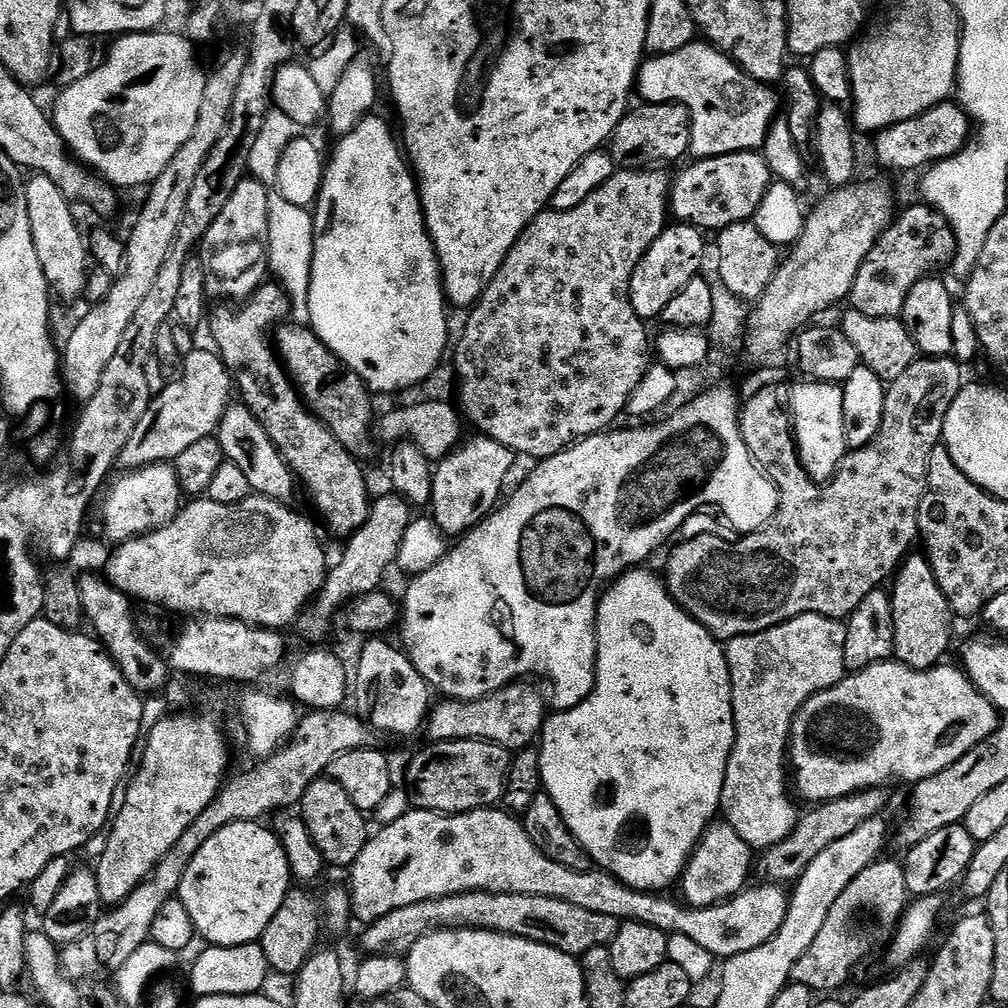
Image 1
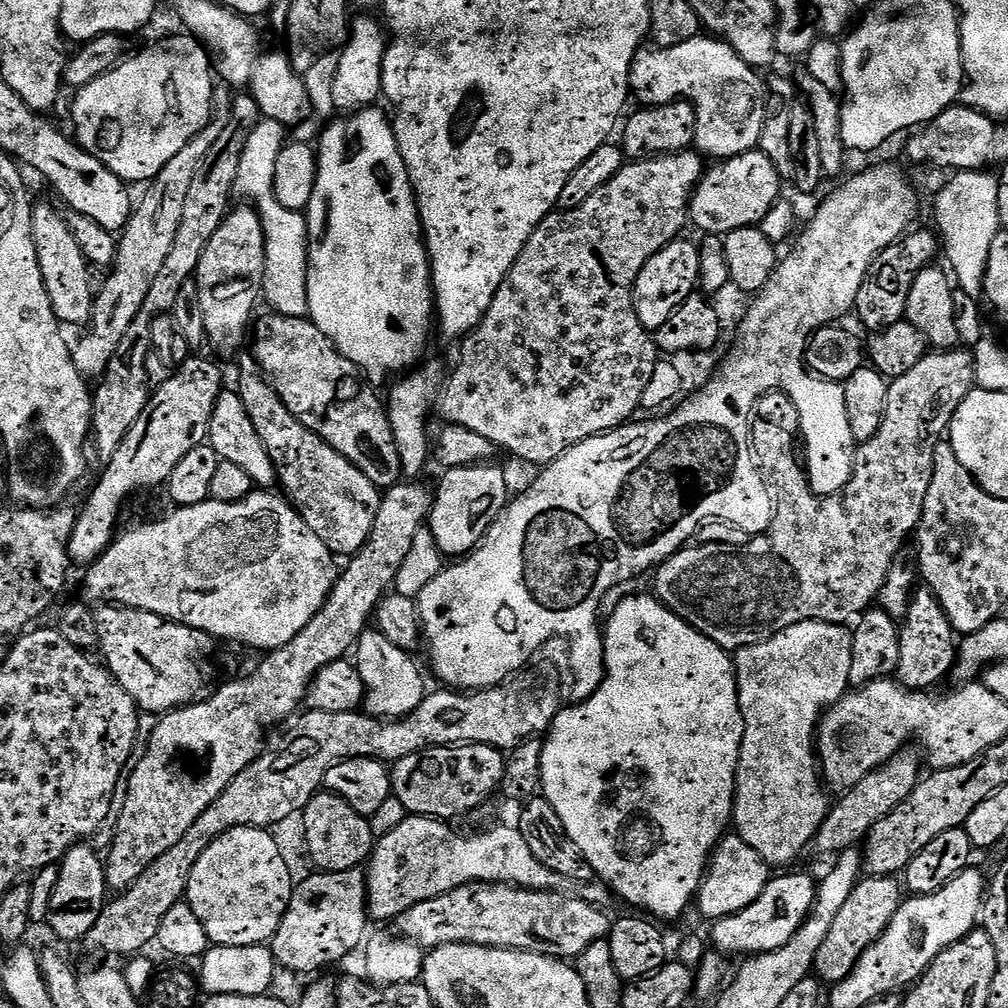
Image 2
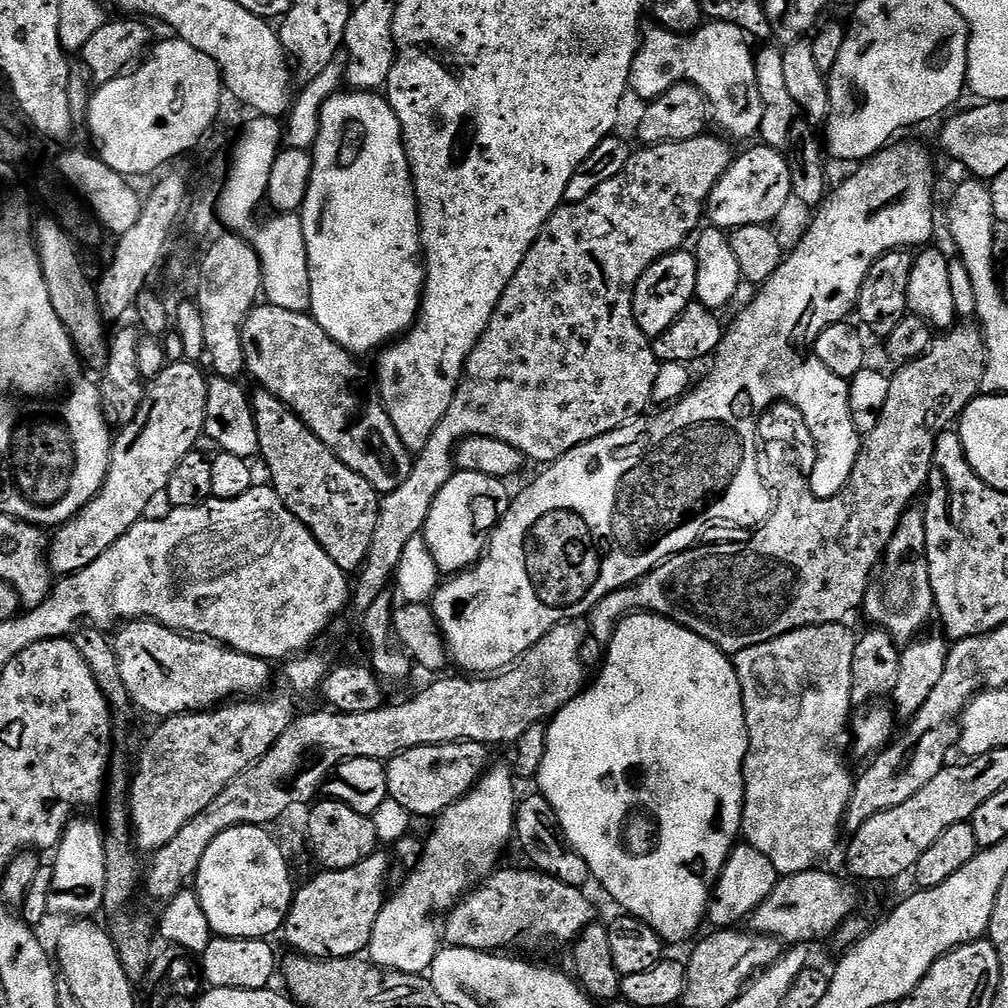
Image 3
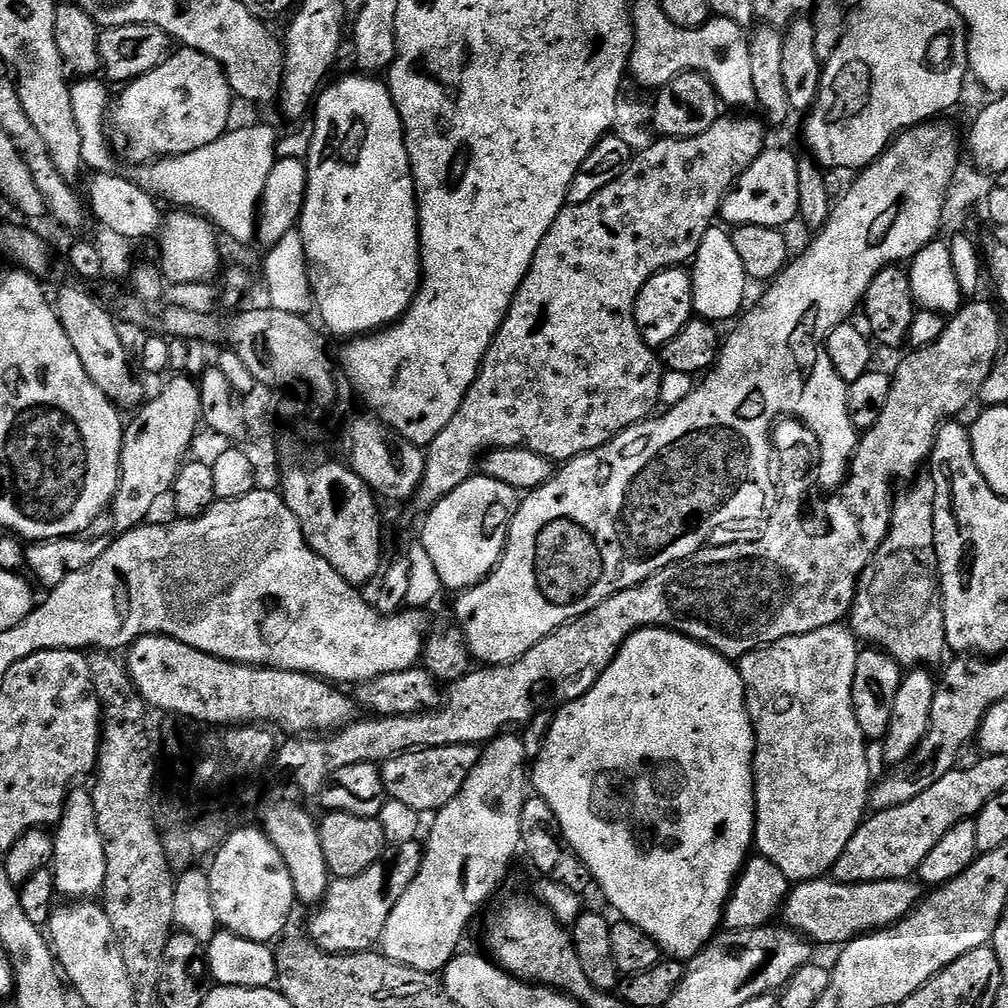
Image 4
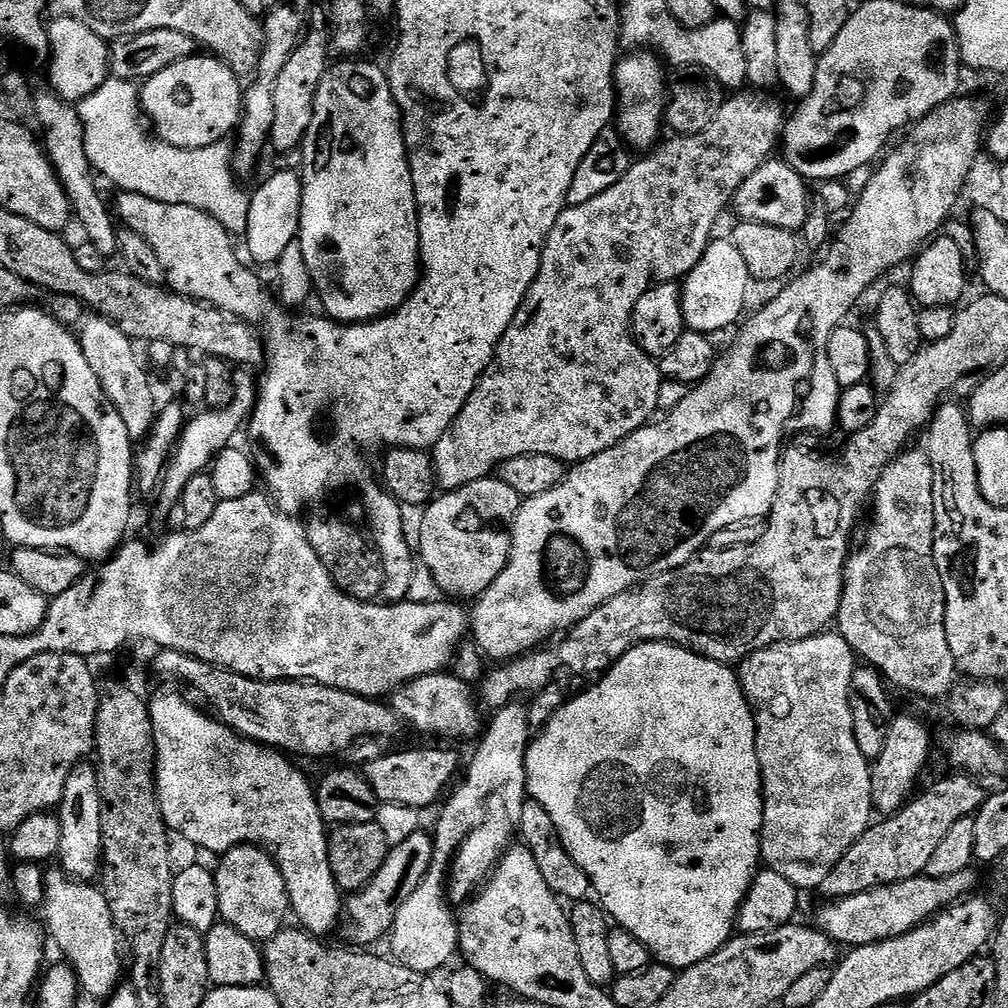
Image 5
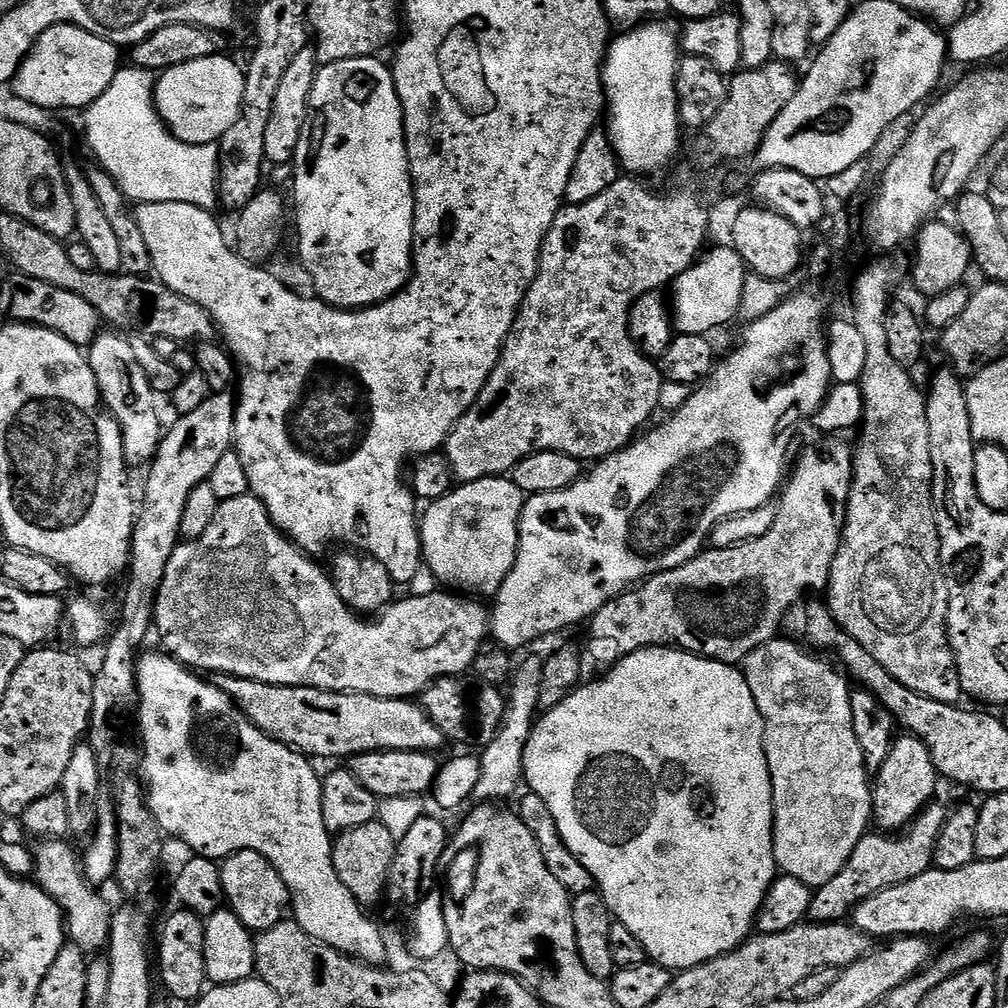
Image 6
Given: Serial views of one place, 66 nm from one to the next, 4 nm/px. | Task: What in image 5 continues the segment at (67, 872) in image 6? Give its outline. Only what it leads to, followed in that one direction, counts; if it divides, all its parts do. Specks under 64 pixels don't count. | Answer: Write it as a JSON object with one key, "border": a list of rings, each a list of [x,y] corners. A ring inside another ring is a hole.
{"border":[[[52,866],[44,874],[44,915],[47,935],[60,947],[65,961],[76,972],[83,995],[108,998],[121,983],[122,937],[110,914],[103,891],[88,882],[73,880],[63,868]]]}

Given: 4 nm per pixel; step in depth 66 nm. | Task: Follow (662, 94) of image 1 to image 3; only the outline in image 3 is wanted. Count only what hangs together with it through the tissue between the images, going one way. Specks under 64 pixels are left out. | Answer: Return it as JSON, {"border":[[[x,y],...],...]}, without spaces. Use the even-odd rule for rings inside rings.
{"border":[[[719,22],[705,23],[687,34],[651,27],[643,29],[640,49],[632,59],[628,79],[631,95],[633,92],[643,102],[651,102],[676,84],[693,84],[708,100],[711,123],[717,124],[725,137],[733,141],[755,137],[762,122],[762,94],[758,94],[756,58],[753,49],[748,49],[746,33],[738,26]]]}

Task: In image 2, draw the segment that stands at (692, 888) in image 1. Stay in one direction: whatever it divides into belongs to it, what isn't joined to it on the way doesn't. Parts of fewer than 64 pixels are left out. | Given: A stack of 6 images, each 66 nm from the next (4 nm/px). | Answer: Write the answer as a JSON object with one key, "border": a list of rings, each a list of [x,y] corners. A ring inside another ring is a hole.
{"border":[[[735,834],[725,835],[716,845],[708,862],[708,871],[704,873],[704,880],[700,884],[700,891],[694,897],[695,907],[700,907],[702,915],[708,922],[715,922],[744,910],[766,890],[770,879],[770,866],[760,857],[754,846],[746,846],[742,838]]]}

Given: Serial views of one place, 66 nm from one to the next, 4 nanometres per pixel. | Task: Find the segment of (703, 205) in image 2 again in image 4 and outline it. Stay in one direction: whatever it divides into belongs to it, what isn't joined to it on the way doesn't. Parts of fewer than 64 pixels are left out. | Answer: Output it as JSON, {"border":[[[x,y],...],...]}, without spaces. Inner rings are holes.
{"border":[[[769,147],[745,172],[720,203],[719,219],[731,226],[766,226],[783,229],[799,217],[798,160],[784,148]]]}

